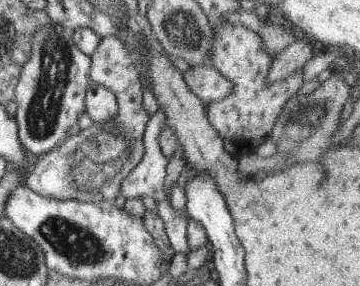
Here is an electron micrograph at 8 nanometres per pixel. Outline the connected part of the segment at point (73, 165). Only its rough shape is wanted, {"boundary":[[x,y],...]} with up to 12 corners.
{"boundary":[[102,37],[90,79],[118,118],[36,157],[25,184],[113,202],[143,162],[150,117],[135,57]]}

